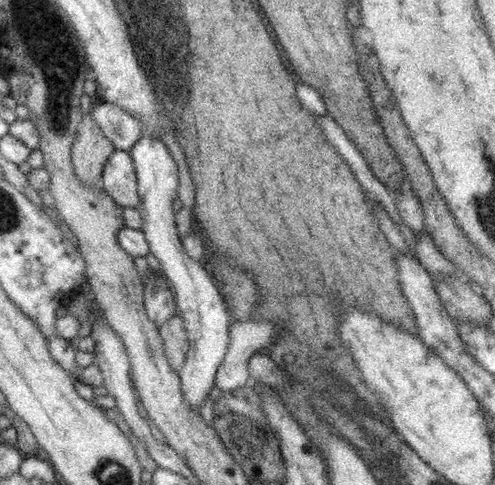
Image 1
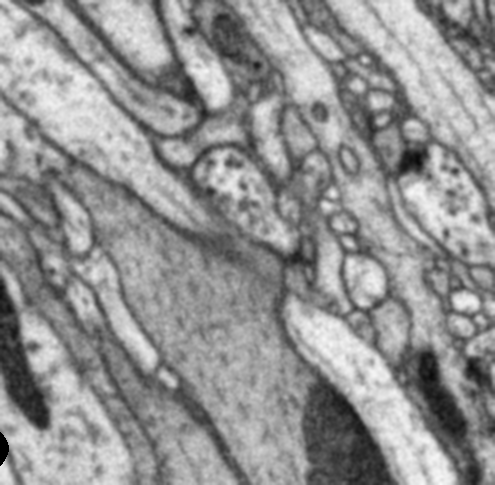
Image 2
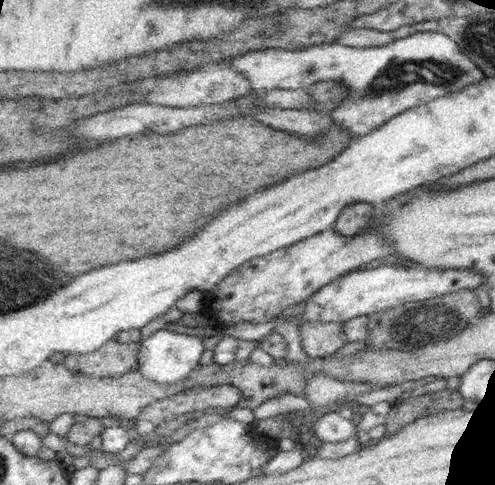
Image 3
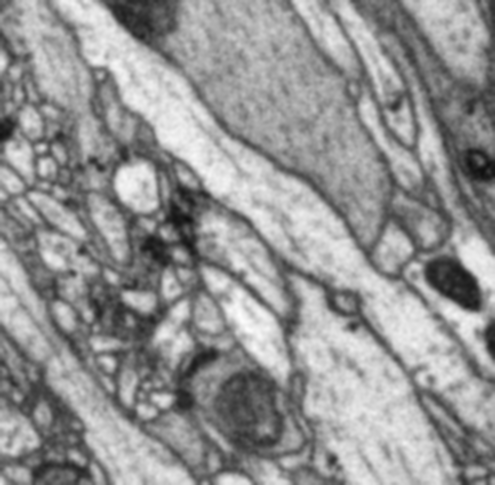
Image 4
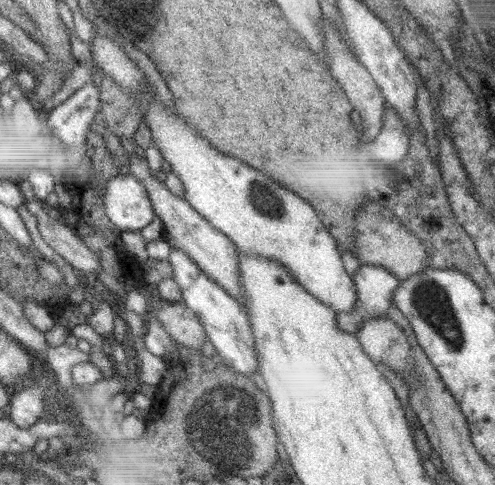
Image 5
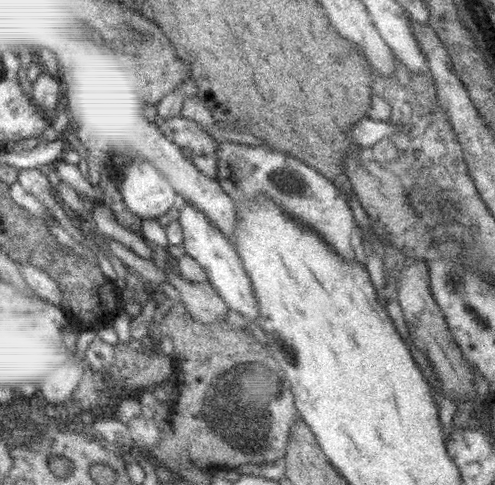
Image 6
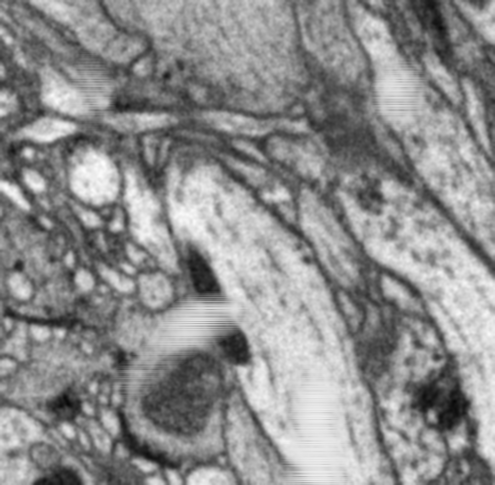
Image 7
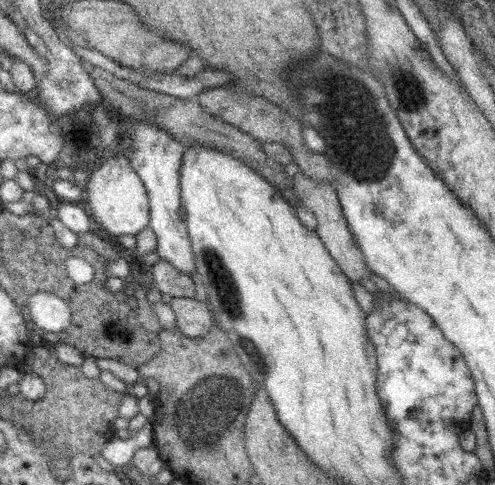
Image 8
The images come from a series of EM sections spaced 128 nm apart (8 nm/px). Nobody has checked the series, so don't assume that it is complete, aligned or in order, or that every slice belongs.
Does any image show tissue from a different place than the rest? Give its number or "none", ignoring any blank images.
none

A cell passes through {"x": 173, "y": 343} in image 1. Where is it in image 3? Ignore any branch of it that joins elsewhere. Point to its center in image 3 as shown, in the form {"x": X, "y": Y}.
{"x": 320, "y": 339}

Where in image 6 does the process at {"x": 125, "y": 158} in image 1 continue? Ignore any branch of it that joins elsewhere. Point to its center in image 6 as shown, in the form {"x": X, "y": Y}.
{"x": 146, "y": 193}

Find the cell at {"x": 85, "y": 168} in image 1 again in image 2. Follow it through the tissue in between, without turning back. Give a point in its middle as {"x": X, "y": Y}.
{"x": 391, "y": 319}

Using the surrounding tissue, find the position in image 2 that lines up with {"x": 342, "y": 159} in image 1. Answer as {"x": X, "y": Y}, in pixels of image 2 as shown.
{"x": 141, "y": 315}

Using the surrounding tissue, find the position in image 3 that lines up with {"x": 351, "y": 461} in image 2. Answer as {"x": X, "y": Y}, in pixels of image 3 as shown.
{"x": 2, "y": 280}

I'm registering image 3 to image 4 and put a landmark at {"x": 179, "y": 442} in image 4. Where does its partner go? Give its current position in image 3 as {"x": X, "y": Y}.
{"x": 422, "y": 410}

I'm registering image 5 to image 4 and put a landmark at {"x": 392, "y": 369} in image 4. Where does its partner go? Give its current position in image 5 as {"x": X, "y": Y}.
{"x": 375, "y": 397}

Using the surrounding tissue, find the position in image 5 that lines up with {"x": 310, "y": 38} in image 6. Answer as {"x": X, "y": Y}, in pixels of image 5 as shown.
{"x": 291, "y": 56}

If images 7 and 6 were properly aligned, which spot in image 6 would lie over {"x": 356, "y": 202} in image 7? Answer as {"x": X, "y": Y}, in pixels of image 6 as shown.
{"x": 408, "y": 207}

